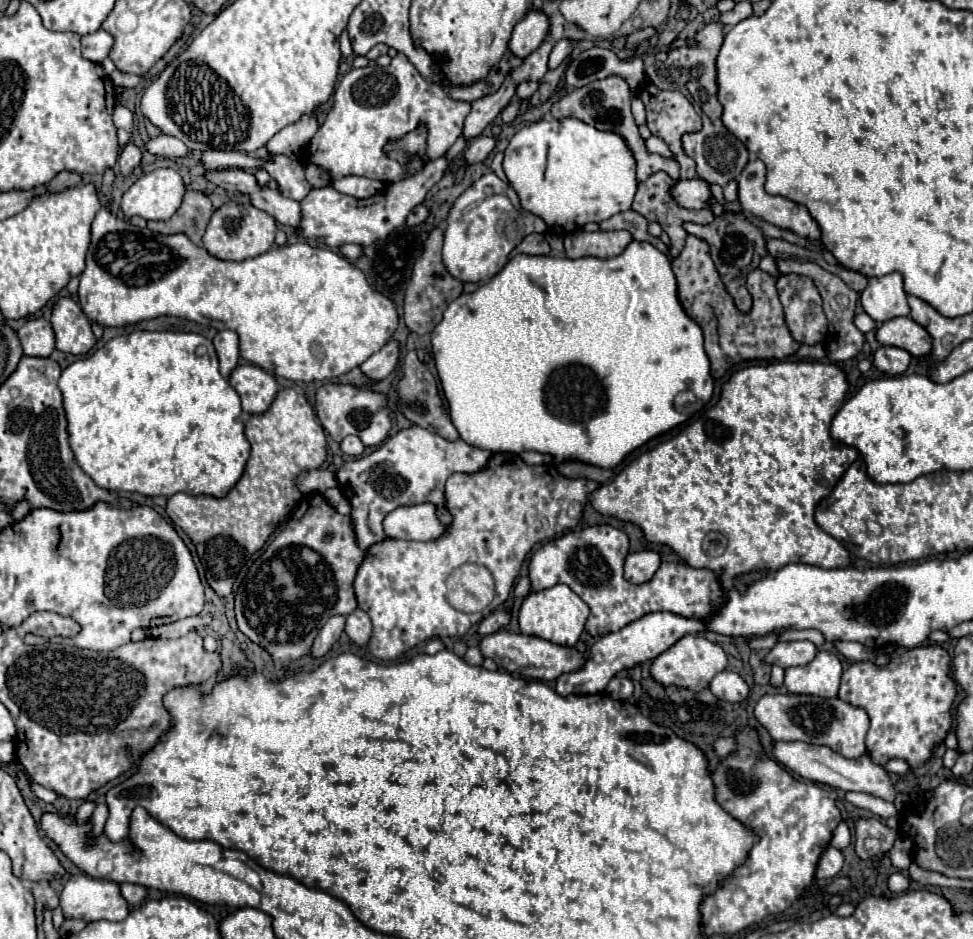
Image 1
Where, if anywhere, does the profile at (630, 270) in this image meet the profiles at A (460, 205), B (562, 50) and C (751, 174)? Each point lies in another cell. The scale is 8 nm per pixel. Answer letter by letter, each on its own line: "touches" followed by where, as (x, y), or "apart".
A: touches (497, 272)
B: apart
C: apart

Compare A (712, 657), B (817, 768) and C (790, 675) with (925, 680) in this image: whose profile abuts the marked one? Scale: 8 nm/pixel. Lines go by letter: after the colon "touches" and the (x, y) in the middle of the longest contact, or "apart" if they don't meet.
A: apart
B: touches (873, 760)
C: touches (840, 681)

